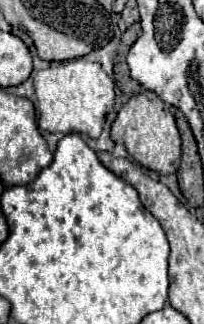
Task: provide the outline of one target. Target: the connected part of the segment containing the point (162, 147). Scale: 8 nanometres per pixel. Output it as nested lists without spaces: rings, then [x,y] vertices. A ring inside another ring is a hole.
[[[141,91],[133,95],[117,113],[117,119],[111,125],[111,139],[125,145],[127,153],[147,169],[153,169],[161,175],[171,175],[179,169],[181,159],[181,139],[175,125],[175,117],[169,107],[153,91]]]

